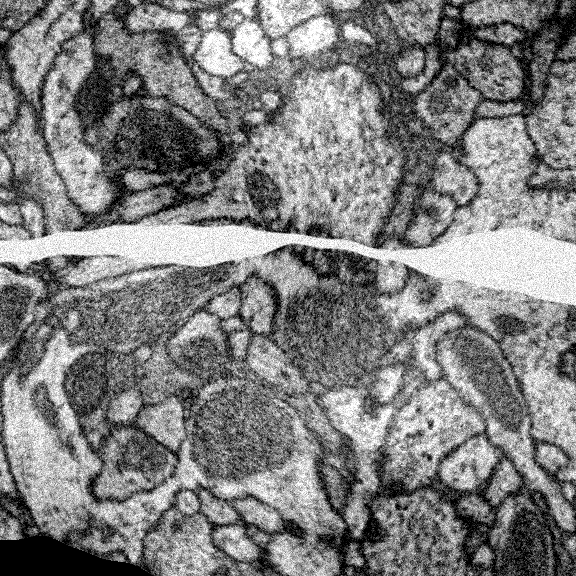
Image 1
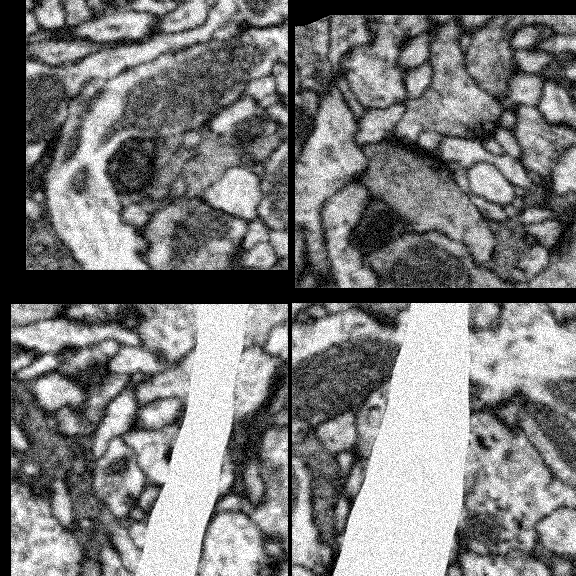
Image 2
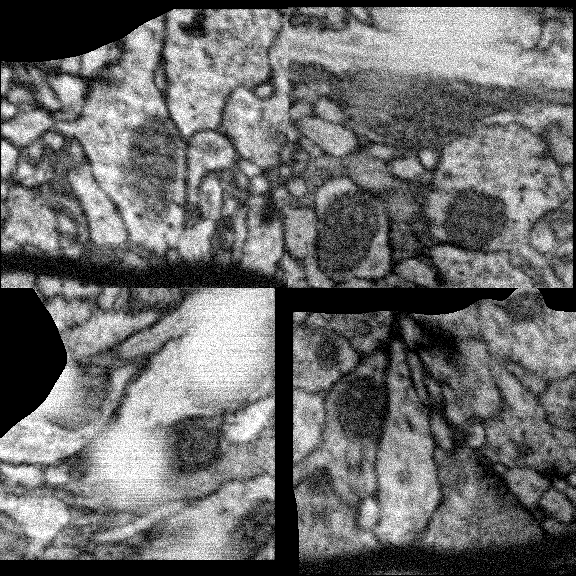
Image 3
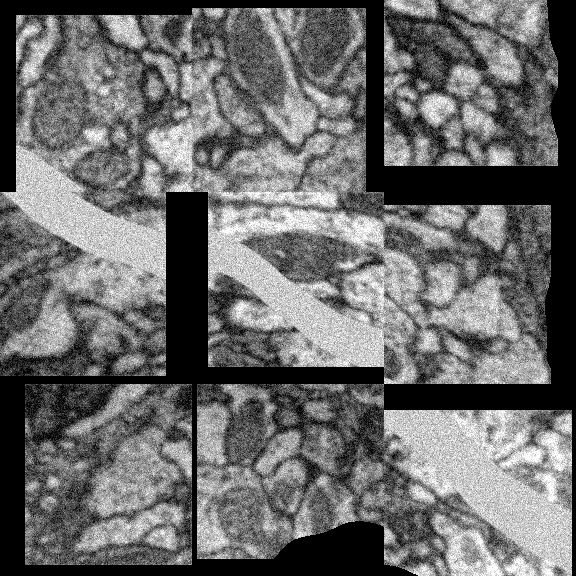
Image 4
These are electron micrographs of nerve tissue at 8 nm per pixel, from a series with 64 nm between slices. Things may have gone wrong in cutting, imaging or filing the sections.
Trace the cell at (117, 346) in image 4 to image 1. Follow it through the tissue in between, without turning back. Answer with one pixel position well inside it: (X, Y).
(261, 357)

